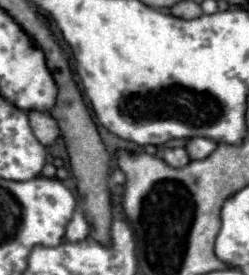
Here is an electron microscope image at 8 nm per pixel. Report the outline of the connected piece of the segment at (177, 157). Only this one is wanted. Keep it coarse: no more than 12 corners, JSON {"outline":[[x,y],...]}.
{"outline":[[166,148],[162,158],[170,166],[186,166],[184,148]]}

